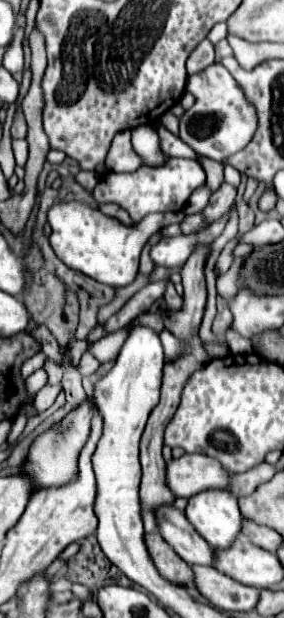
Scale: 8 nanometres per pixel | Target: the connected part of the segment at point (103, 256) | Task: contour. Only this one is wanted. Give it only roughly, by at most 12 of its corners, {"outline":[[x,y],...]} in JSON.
{"outline":[[83,201],[49,209],[49,243],[71,269],[111,287],[183,211],[127,227]]}

